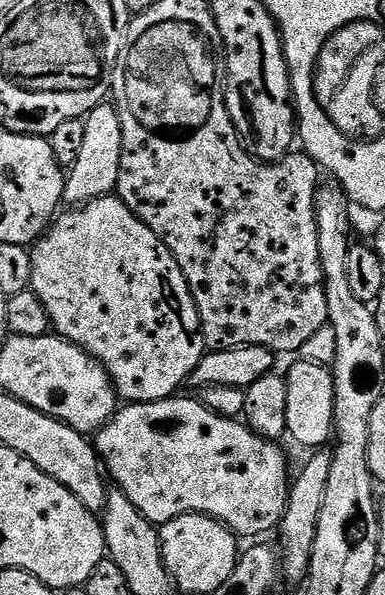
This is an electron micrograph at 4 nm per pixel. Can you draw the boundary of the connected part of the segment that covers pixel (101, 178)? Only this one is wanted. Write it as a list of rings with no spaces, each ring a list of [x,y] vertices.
[[[102,103],[84,118],[85,135],[79,159],[67,170],[65,179],[64,204],[69,207],[80,207],[100,197],[108,197],[117,188],[119,163],[123,155],[123,127],[119,123],[117,106],[113,103]]]

